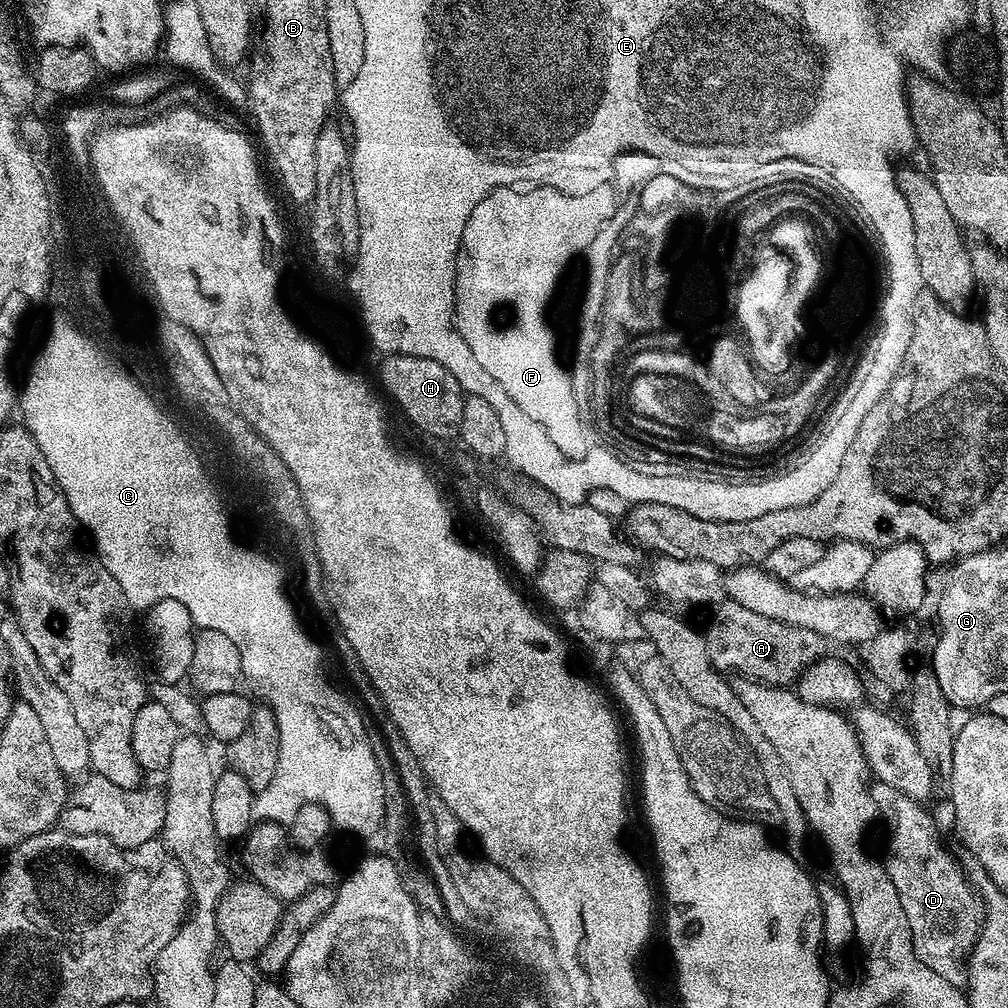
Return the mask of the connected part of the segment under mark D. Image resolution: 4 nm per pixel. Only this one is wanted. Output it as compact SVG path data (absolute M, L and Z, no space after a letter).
M876 782L871 785L871 789L879 819L882 824L884 820L884 828L888 831L888 853L882 856L884 871L888 873L890 882L894 882L898 898L902 898L902 910L906 910L906 922L910 922L914 954L918 962L930 966L934 974L942 974L946 982L963 989L968 982L966 961L984 924L984 907L980 898L963 876L959 862L949 852L947 843L940 841L940 832L936 829L931 814L924 809L925 805L919 800L912 800L904 792L894 790L888 784Z

